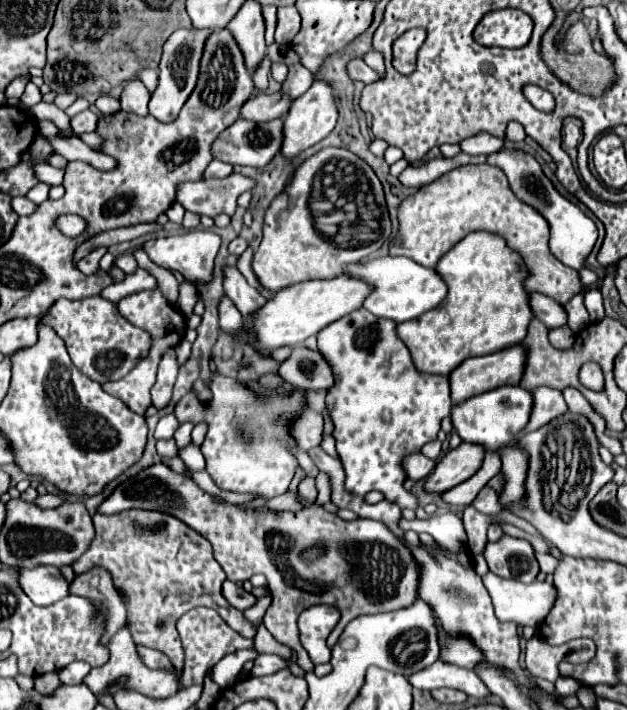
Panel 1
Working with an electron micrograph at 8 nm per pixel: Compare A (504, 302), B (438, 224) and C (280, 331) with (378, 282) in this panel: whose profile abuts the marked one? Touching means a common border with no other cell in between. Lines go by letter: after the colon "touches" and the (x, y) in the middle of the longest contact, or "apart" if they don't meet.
A: touches (436, 305)
B: touches (413, 261)
C: touches (364, 280)

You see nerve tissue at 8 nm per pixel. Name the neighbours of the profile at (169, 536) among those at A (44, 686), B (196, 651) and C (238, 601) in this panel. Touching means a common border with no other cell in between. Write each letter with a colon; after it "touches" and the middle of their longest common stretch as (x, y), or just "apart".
A: apart
B: touches (220, 618)
C: touches (227, 600)

